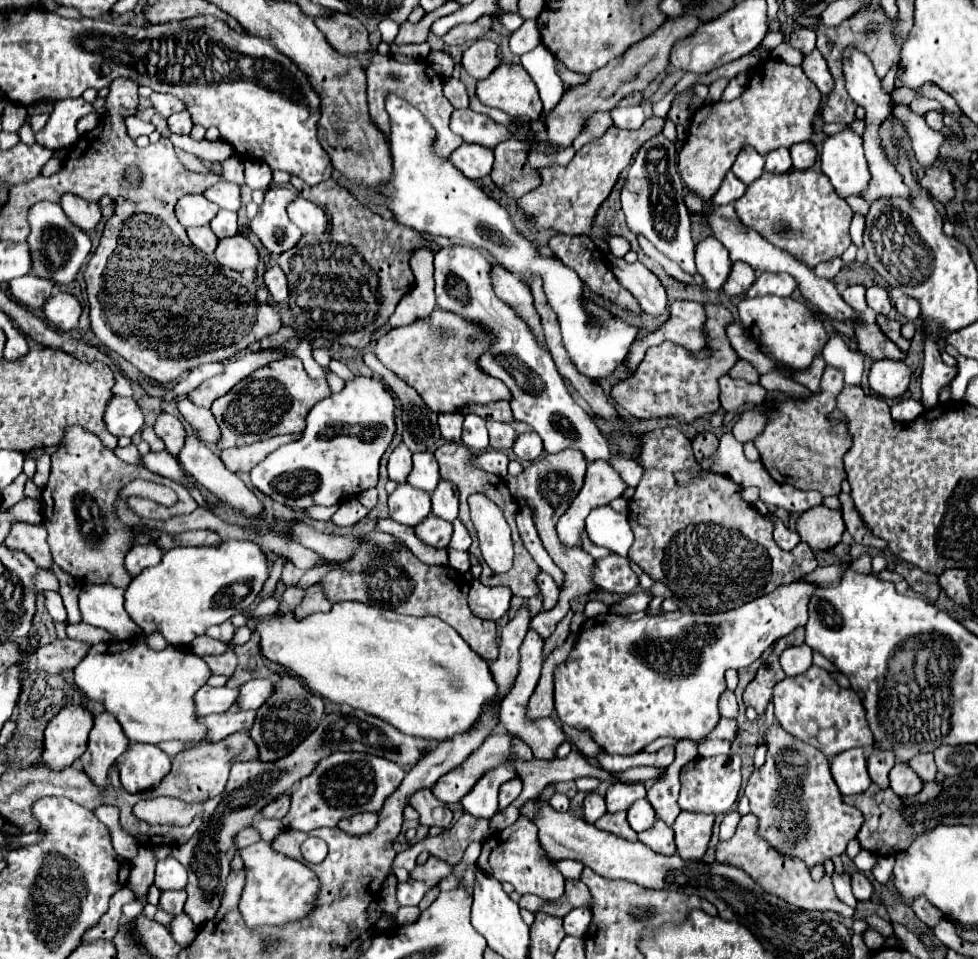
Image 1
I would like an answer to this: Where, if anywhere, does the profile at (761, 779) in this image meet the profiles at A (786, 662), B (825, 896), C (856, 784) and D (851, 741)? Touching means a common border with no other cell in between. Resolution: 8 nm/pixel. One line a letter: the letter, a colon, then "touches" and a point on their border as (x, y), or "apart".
A: apart
B: touches (774, 847)
C: touches (834, 779)
D: touches (802, 740)

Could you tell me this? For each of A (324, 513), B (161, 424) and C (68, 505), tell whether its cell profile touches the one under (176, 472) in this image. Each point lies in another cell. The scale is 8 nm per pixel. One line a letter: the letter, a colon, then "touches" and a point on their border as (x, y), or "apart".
A: apart
B: touches (170, 453)
C: touches (165, 477)

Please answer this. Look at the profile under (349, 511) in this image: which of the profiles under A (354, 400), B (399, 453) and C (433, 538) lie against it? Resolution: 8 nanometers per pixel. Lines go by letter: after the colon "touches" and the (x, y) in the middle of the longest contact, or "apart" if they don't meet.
A: touches (348, 500)
B: apart
C: apart

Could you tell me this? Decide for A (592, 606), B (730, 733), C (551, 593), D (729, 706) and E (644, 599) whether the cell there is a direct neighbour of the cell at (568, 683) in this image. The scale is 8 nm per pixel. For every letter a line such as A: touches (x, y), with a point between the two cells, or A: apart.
A: touches (597, 615)
B: touches (711, 730)
C: apart
D: touches (718, 703)
E: touches (618, 613)

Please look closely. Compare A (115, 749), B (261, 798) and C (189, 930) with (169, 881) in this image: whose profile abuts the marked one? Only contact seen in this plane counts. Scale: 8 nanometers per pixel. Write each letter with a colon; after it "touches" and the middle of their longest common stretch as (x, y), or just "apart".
A: apart
B: touches (183, 867)
C: apart

